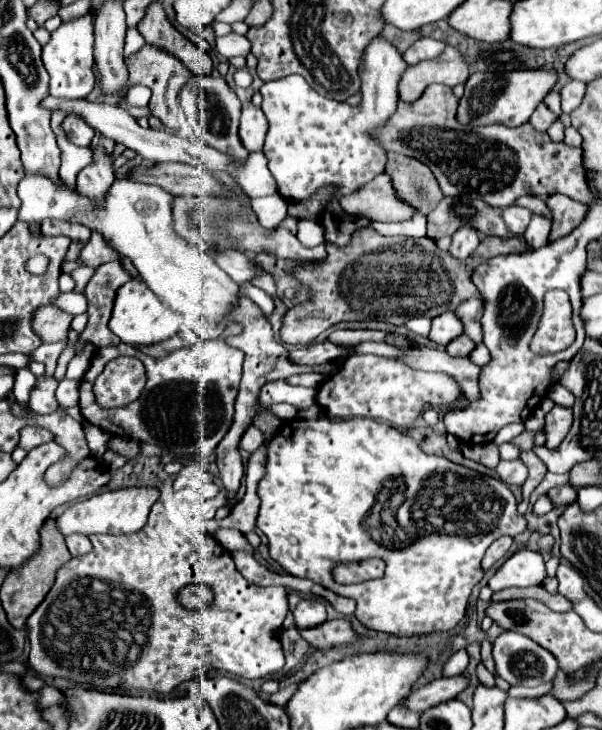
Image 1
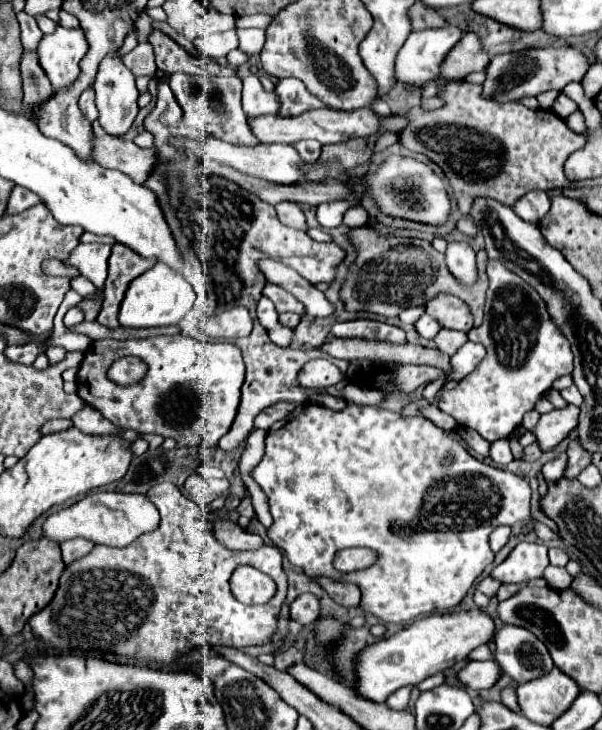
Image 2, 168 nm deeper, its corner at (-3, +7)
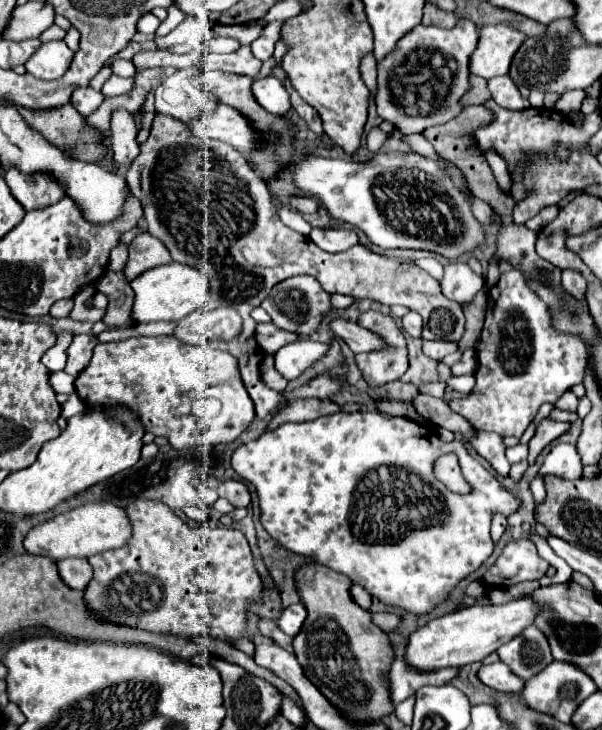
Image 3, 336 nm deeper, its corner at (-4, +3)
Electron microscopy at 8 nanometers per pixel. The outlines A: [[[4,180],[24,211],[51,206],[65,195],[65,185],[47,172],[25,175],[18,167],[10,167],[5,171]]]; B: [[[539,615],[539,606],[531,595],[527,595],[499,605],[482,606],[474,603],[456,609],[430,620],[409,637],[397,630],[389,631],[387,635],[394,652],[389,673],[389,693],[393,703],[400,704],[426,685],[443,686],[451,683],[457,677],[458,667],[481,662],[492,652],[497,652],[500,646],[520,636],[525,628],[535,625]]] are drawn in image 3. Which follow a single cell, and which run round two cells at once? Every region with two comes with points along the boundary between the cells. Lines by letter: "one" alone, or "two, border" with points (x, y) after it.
A: one
B: two, border (409, 637), (404, 649), (404, 660), (415, 670), (438, 670), (449, 666), (457, 668)

